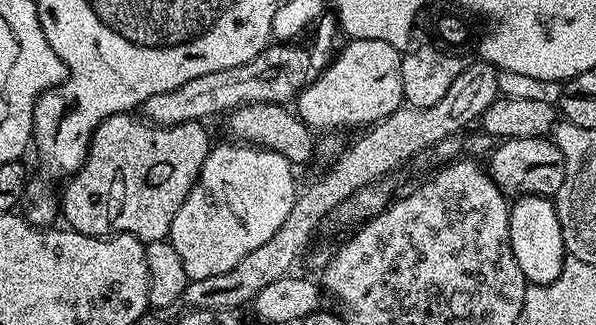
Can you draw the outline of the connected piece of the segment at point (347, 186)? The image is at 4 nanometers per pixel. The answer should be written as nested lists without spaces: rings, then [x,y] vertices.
[[[487,61],[481,63],[466,62],[463,73],[455,77],[451,89],[443,96],[443,101],[435,101],[435,105],[426,107],[410,107],[402,105],[393,111],[380,123],[374,123],[361,135],[330,167],[322,179],[317,179],[309,188],[302,190],[297,200],[291,205],[291,213],[287,213],[287,221],[275,229],[275,237],[252,253],[247,253],[235,269],[227,273],[219,273],[215,277],[203,277],[189,281],[185,287],[184,302],[189,302],[190,308],[199,309],[241,309],[252,304],[259,289],[271,285],[271,281],[279,281],[294,270],[293,262],[305,251],[305,246],[313,239],[313,234],[321,227],[325,218],[332,216],[337,206],[347,197],[351,197],[363,185],[371,185],[375,181],[394,174],[400,163],[423,151],[428,152],[434,144],[443,137],[449,137],[464,132],[468,123],[476,124],[481,114],[499,98],[497,89],[498,70]]]

